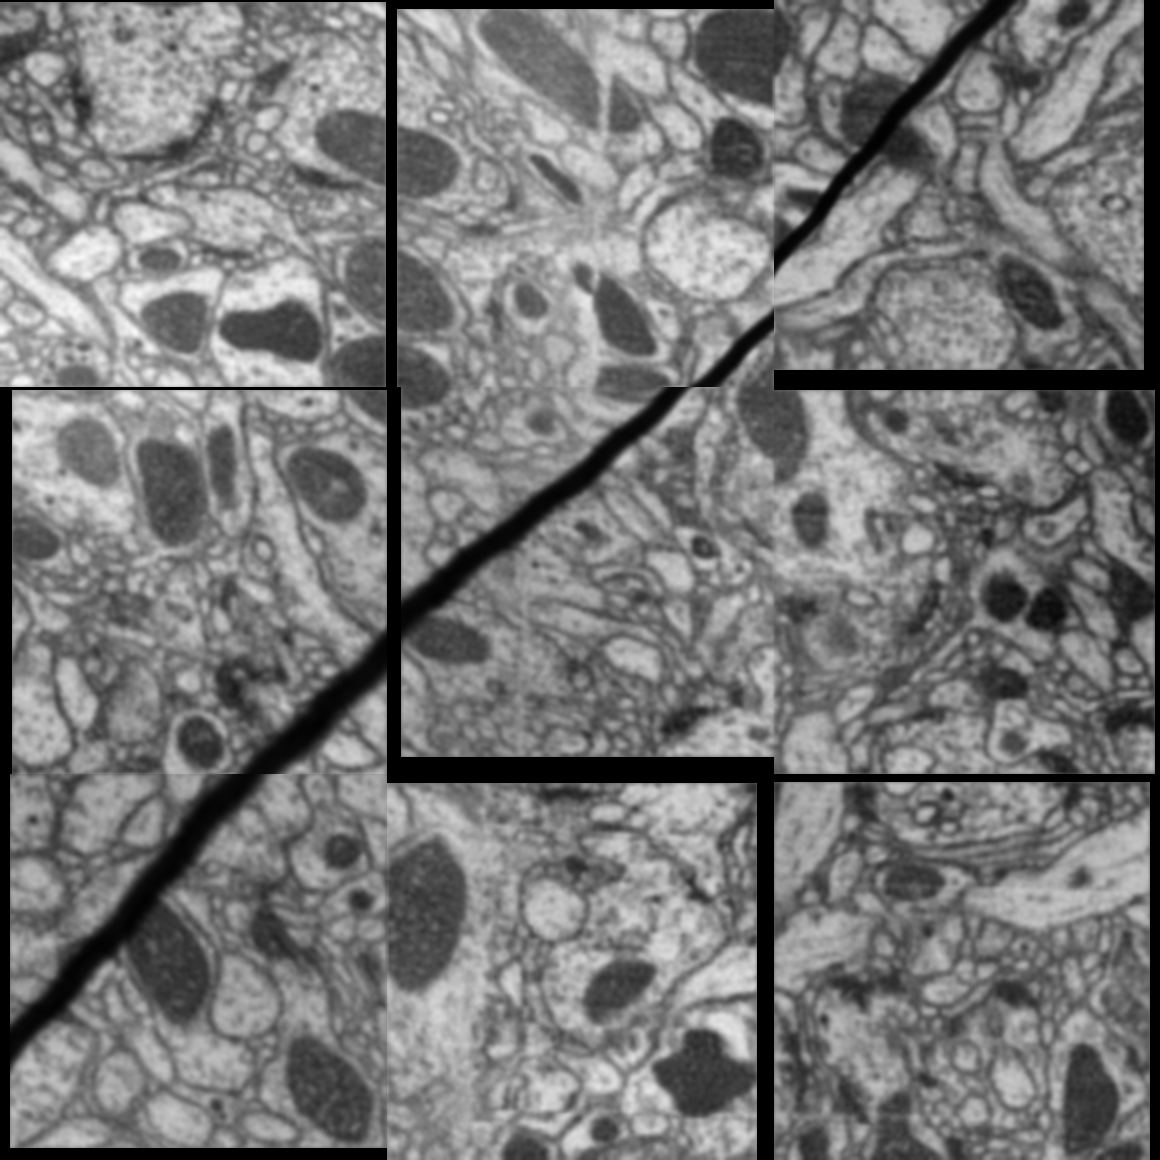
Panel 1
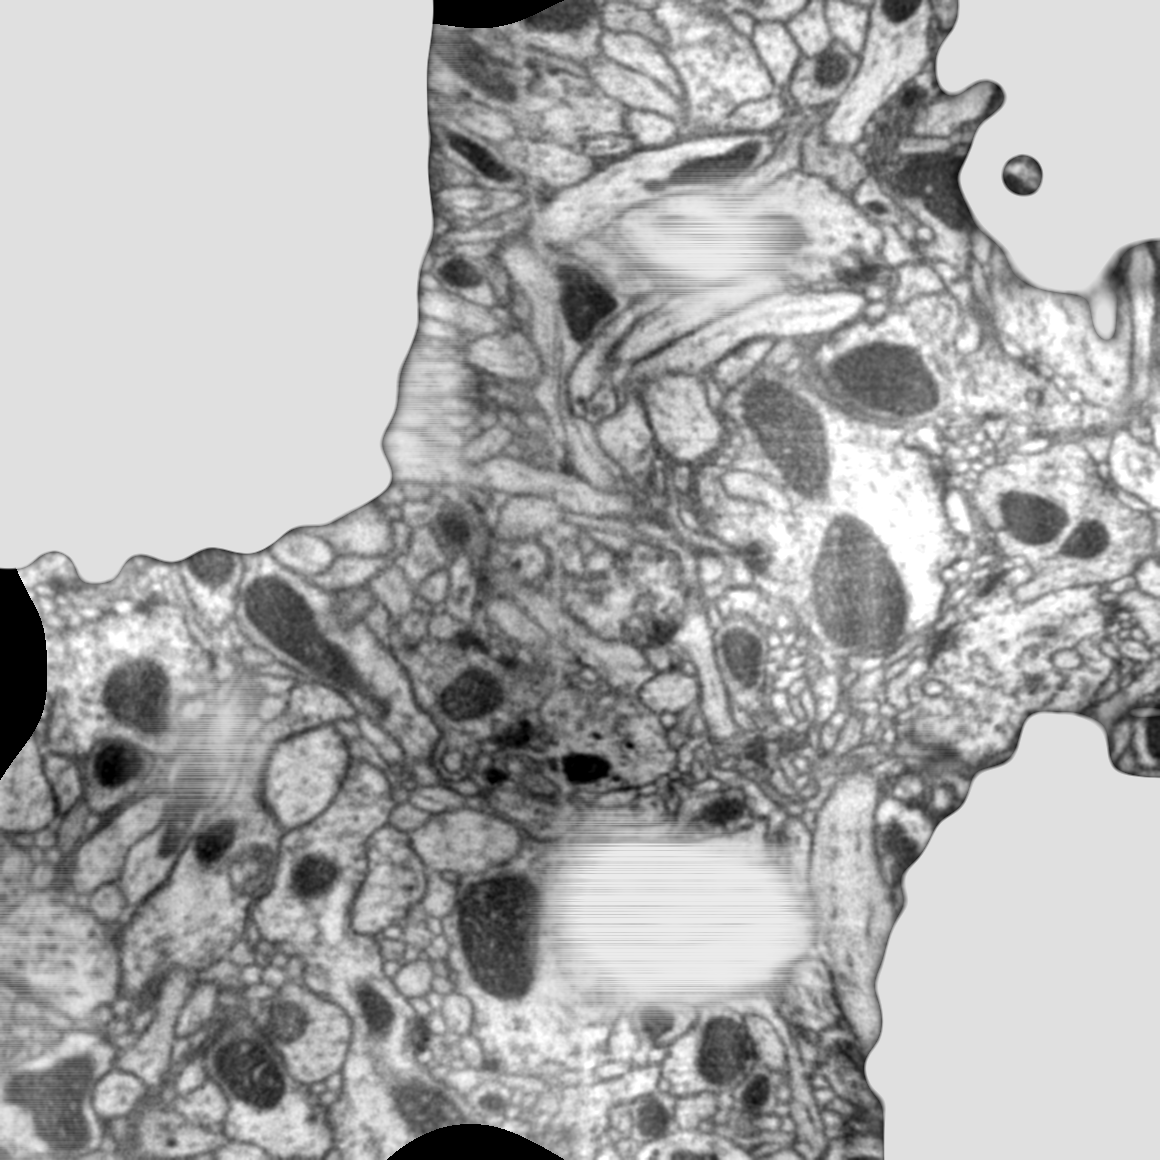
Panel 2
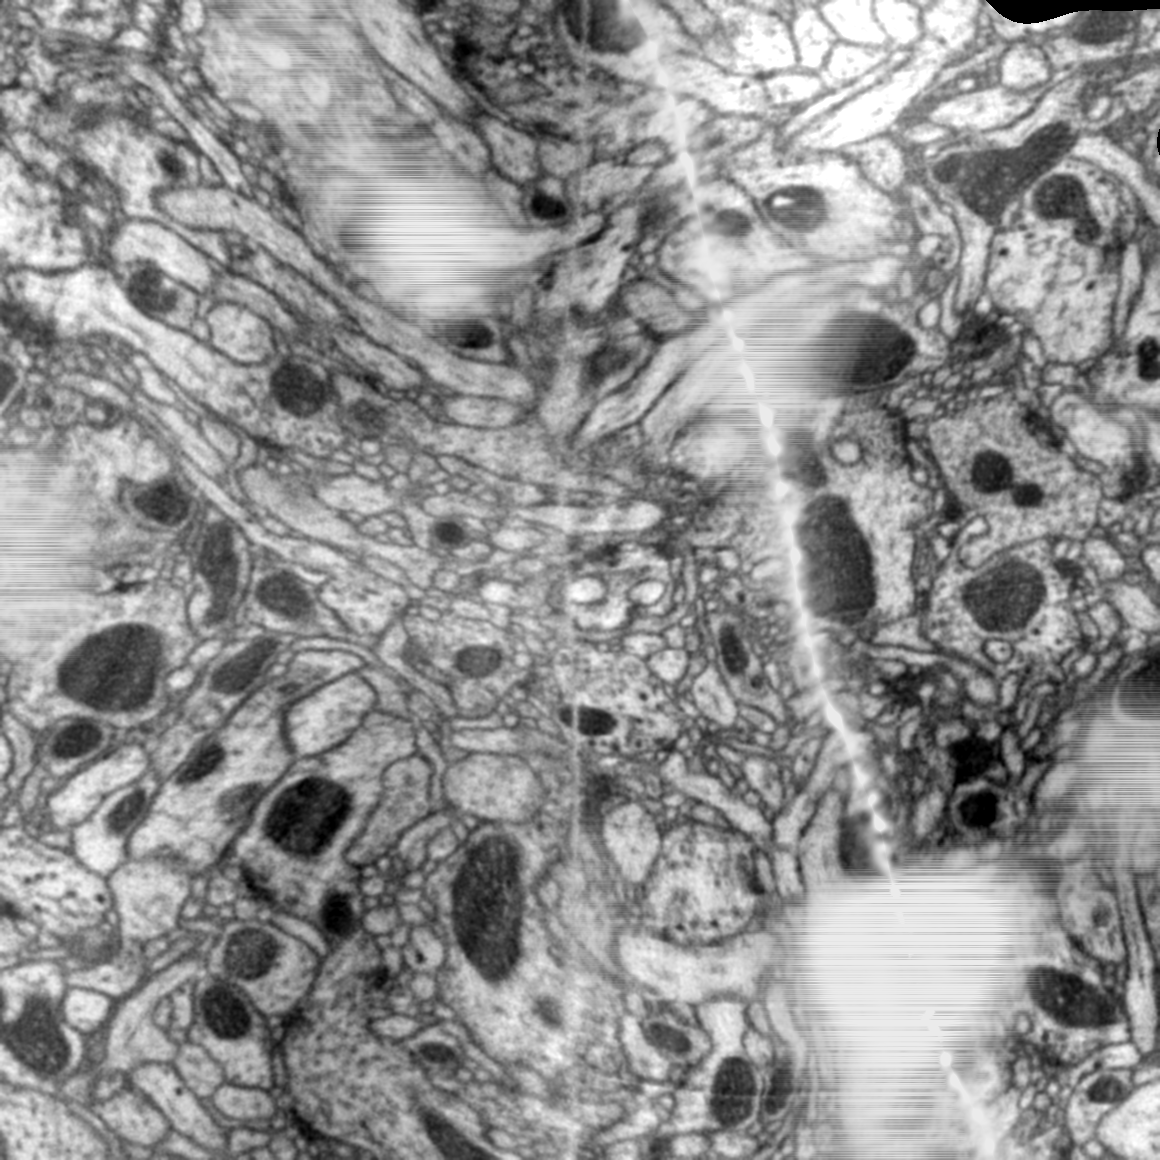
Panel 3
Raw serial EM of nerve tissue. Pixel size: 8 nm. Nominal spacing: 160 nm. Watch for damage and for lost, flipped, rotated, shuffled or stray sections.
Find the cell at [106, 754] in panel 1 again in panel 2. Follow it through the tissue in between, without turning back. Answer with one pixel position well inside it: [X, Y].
[69, 832]

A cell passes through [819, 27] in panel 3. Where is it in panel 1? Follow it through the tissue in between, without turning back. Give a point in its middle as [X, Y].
[816, 21]

